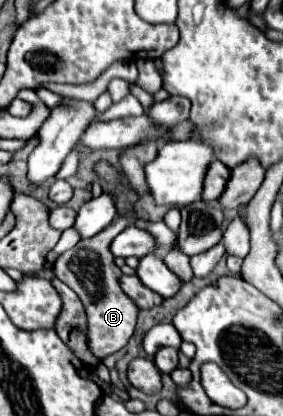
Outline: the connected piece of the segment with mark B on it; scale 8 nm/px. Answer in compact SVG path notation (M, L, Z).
M120 216L110 226L106 226L98 236L80 240L78 246L68 250L54 262L56 278L60 278L64 284L68 284L84 304L86 318L88 318L86 344L88 344L90 352L102 360L128 344L130 336L134 334L136 318L140 312L140 308L134 302L130 302L130 298L126 298L126 294L122 294L122 288L120 288L122 270L114 264L114 256L110 252L112 240L122 230L126 230L130 224L132 224L132 216Z

